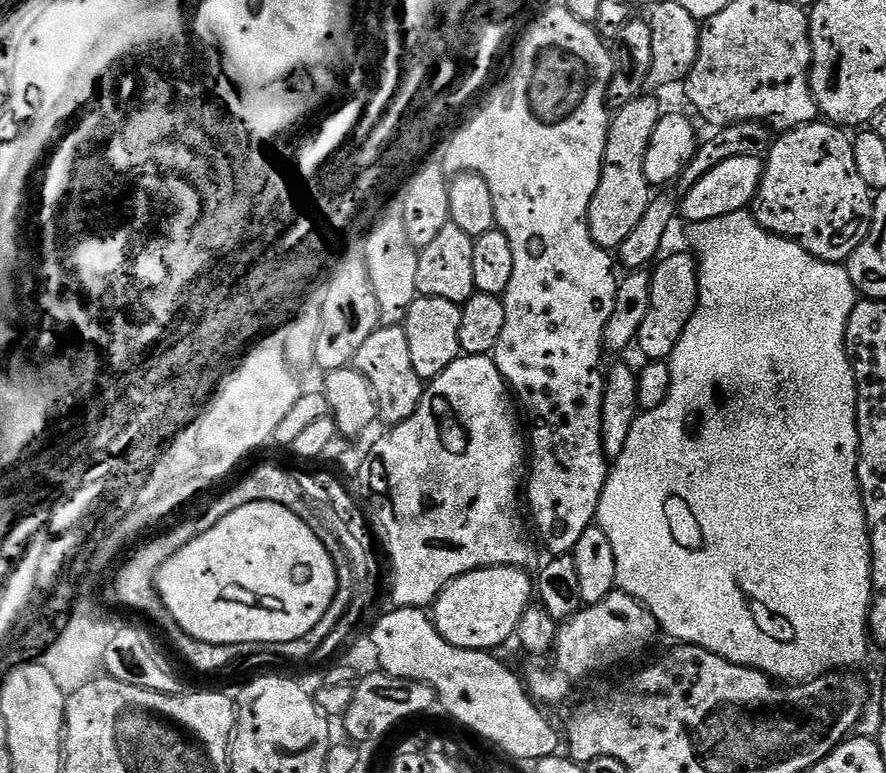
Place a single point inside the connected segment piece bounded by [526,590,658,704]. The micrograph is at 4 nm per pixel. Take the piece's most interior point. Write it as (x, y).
(619, 628)

